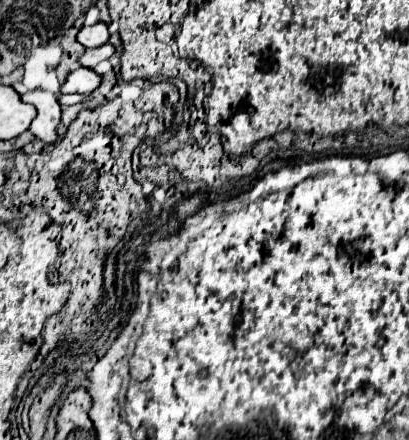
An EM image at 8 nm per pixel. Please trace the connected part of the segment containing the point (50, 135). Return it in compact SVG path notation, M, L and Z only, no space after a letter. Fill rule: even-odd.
M31 90L21 96L23 102L33 104L37 108L37 114L31 122L31 132L41 138L47 144L53 144L57 140L57 124L61 120L61 106L57 102L57 96L47 90Z

